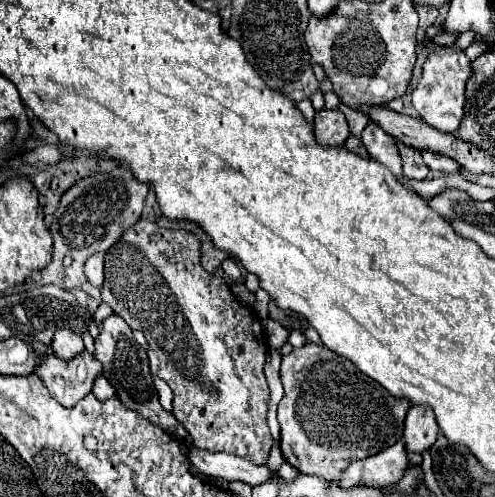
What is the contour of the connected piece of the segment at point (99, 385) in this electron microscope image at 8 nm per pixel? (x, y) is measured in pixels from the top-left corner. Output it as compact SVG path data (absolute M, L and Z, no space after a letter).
M98 377L96 379L96 383L94 383L94 389L92 389L92 393L98 397L98 399L110 399L110 397L114 397L114 387L104 379L104 377Z

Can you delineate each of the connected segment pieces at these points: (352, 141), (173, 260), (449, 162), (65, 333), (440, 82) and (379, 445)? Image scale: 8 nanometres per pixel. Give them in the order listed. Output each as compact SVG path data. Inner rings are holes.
M350 137L350 139L344 143L344 149L350 151L350 153L356 153L356 155L362 157L362 159L368 157L368 153L366 153L366 149L364 149L364 145L362 145L362 141L360 141L358 137Z
M138 221L106 253L106 271L102 283L102 301L112 307L132 329L144 333L148 341L148 359L152 375L164 379L174 393L172 415L188 429L192 443L226 451L262 465L272 447L272 435L266 425L268 385L264 377L266 337L258 313L240 305L230 287L208 275L200 263L200 241L184 229L164 229L152 221Z
M422 151L424 163L432 169L432 171L440 171L440 173L456 173L460 169L460 165L446 155L440 153L430 153L430 151Z
M58 329L58 333L54 335L52 347L54 347L54 353L58 353L58 357L74 357L84 349L84 343L82 343L82 337L72 329Z
M436 47L434 53L426 59L422 77L416 89L412 91L414 109L434 129L454 133L464 115L464 103L466 103L464 85L468 77L470 77L470 61L466 59L464 53L458 53L452 47Z
M306 343L304 347L294 349L282 359L280 379L284 385L284 399L278 405L278 421L282 433L280 449L284 459L306 475L318 475L326 481L334 481L350 461L364 459L392 447L398 441L398 435L402 439L410 401L392 397L380 383L358 371L354 363L332 353L326 347Z

